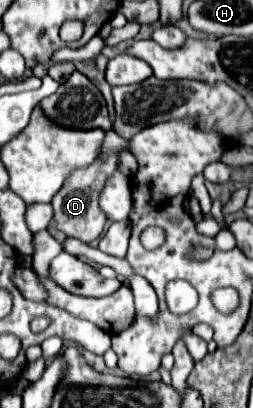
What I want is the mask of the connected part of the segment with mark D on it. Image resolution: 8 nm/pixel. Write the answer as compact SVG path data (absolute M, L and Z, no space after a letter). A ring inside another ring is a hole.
M108 130L104 136L104 142L102 142L102 148L100 148L100 156L90 166L72 170L68 174L68 178L64 180L62 188L56 192L56 196L52 200L54 220L56 220L56 228L60 232L64 232L66 236L78 238L78 240L90 244L92 240L96 240L102 234L106 218L104 218L102 210L98 208L98 194L100 194L104 182L108 180L108 176L116 170L116 160L118 160L116 152L120 148L128 148L128 140L116 136L114 130Z

